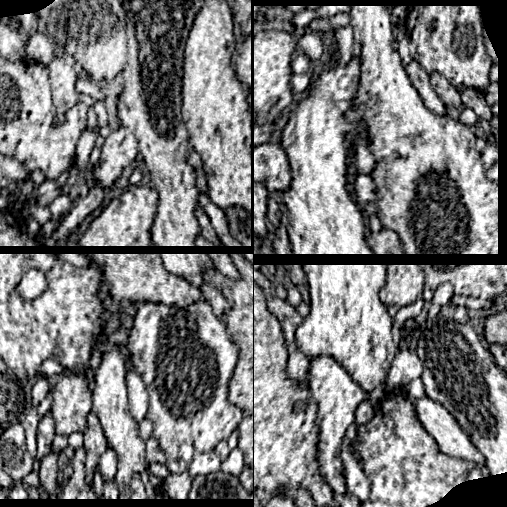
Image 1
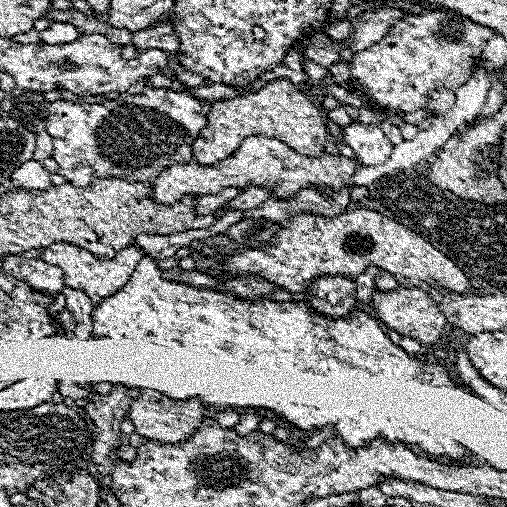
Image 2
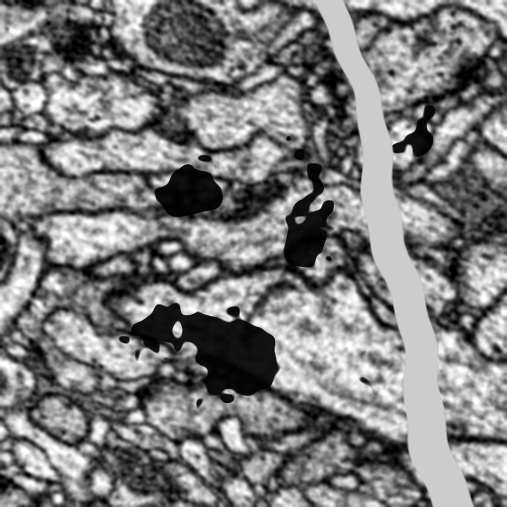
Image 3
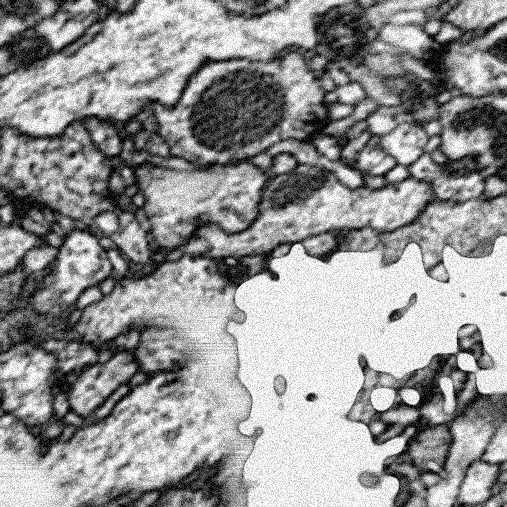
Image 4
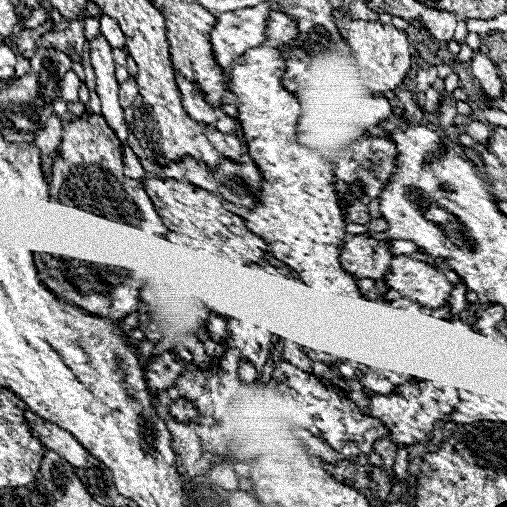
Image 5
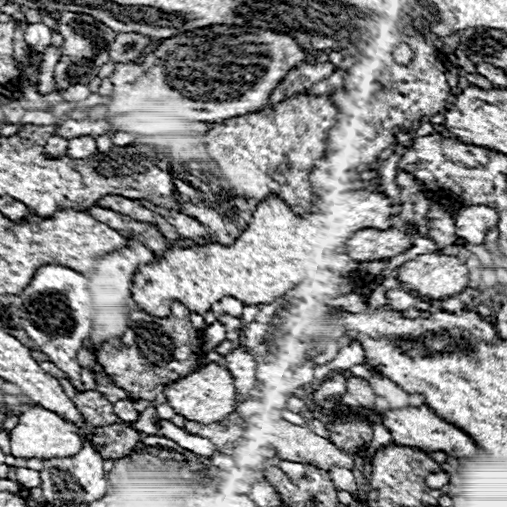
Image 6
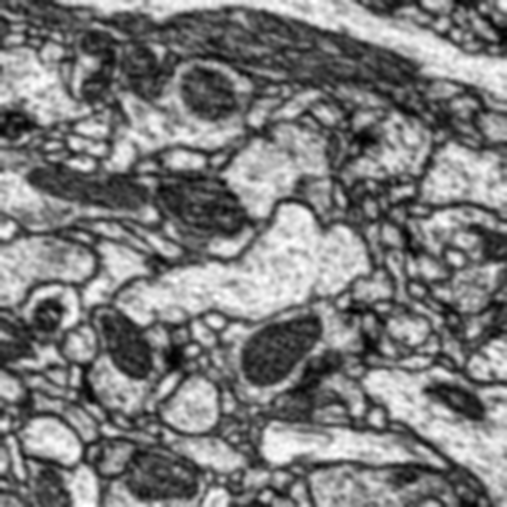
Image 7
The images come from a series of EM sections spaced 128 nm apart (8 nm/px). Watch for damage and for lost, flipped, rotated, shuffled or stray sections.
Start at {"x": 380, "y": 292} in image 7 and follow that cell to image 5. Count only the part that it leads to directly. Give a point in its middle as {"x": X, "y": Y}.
{"x": 365, "y": 257}

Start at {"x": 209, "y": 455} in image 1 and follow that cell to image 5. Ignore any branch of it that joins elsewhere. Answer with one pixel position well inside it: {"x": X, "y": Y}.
{"x": 101, "y": 58}

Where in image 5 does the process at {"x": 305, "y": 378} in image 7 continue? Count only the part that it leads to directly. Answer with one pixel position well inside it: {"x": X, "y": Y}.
{"x": 365, "y": 166}

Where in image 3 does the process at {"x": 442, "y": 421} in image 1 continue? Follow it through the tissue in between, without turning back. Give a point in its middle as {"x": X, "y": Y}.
{"x": 0, "y": 314}

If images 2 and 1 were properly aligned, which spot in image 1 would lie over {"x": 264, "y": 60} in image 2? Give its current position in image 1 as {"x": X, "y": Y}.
{"x": 68, "y": 265}

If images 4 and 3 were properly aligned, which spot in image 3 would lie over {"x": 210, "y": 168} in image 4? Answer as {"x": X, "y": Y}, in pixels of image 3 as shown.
{"x": 226, "y": 94}

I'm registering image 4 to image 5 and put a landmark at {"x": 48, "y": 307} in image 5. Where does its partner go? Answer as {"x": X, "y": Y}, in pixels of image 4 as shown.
{"x": 195, "y": 73}

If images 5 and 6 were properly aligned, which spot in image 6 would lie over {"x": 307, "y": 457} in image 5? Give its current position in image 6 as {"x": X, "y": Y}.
{"x": 493, "y": 140}

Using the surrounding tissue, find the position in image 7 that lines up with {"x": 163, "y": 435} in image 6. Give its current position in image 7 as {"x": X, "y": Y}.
{"x": 157, "y": 452}

